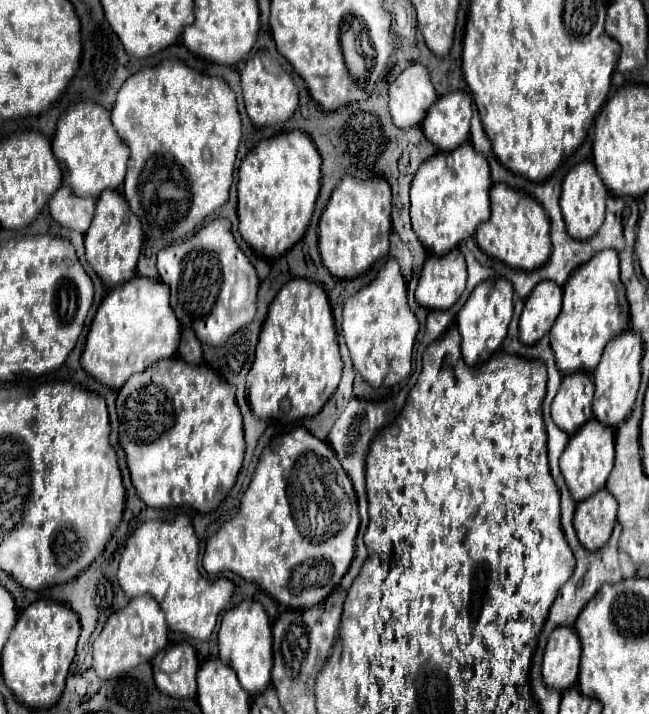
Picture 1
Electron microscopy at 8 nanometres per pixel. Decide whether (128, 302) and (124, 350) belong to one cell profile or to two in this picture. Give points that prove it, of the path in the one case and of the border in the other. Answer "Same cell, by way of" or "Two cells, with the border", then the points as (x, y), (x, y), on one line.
Same cell, by way of (126, 346)

